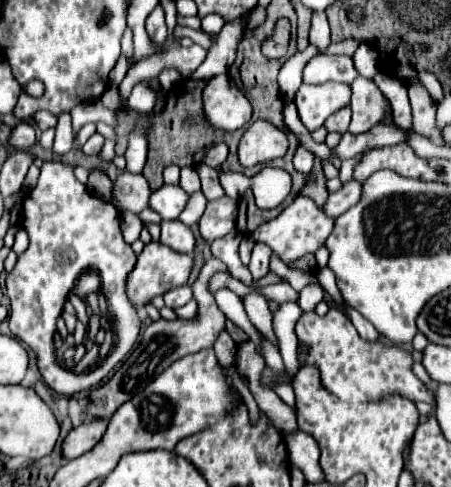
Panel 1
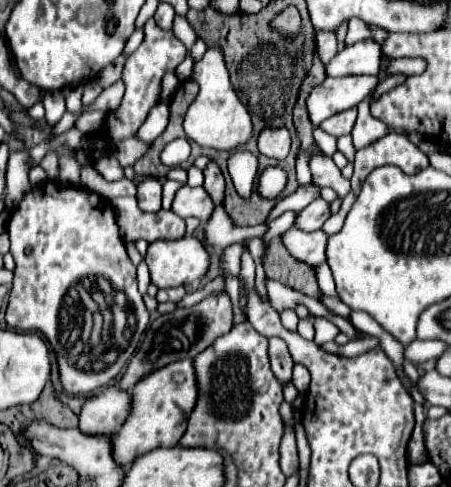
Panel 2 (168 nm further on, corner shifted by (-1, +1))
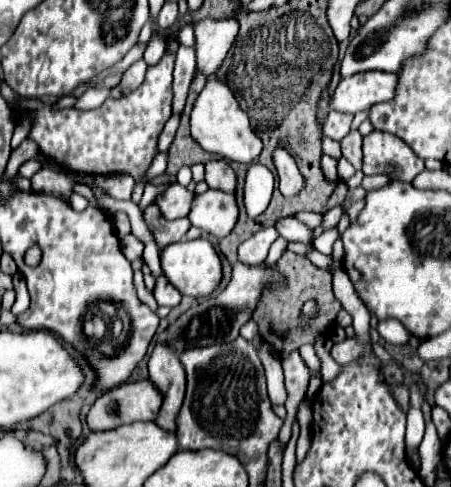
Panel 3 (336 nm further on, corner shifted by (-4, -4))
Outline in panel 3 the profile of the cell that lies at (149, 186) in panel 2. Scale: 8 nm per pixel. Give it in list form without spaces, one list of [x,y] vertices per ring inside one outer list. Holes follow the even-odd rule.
[[[172,182],[162,194],[156,196],[156,206],[160,208],[162,216],[166,216],[166,220],[176,220],[190,212],[192,196],[194,194],[190,194],[184,186],[180,186],[178,182]]]

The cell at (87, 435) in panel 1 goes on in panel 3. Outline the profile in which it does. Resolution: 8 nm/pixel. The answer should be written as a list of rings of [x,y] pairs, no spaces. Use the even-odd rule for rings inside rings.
[[[136,380],[136,382],[124,382],[122,386],[112,388],[110,392],[104,392],[94,406],[90,408],[86,416],[86,424],[90,430],[114,430],[122,424],[132,424],[132,422],[148,422],[154,420],[162,404],[160,392],[150,384],[150,380]]]

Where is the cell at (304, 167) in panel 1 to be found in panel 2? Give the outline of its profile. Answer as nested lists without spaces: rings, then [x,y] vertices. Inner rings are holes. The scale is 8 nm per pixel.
[[[317,155],[317,157],[311,159],[309,167],[311,167],[311,173],[313,173],[313,181],[319,187],[331,187],[339,197],[345,197],[349,193],[349,189],[351,189],[349,179],[343,181],[341,169],[333,163],[331,157]]]

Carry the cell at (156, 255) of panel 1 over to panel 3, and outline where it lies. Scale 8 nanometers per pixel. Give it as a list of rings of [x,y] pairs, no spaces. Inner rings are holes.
[[[204,238],[170,244],[160,252],[160,260],[162,260],[164,276],[170,280],[170,284],[174,288],[180,290],[180,294],[188,294],[194,298],[208,296],[208,294],[212,294],[212,290],[218,286],[218,282],[222,278],[220,258],[218,258],[216,250],[212,248],[212,244]]]

